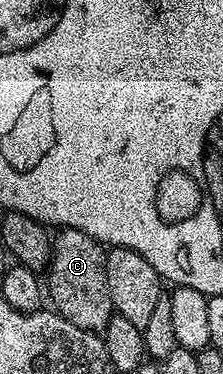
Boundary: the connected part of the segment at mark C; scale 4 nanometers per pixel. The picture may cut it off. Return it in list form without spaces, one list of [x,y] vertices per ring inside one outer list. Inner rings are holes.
[[[65,227],[57,230],[52,241],[52,262],[46,268],[46,295],[56,314],[70,321],[70,325],[103,332],[114,314],[106,277],[105,244],[78,229]]]

